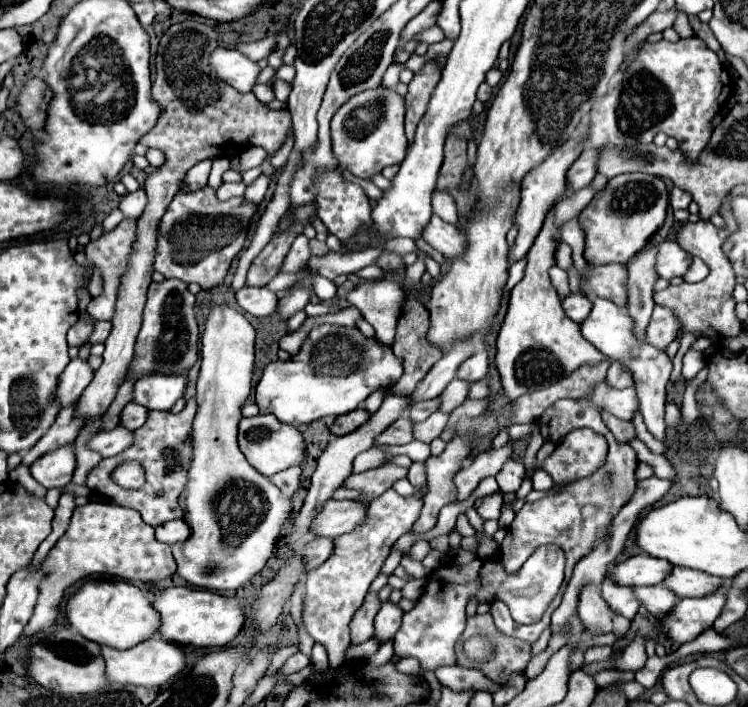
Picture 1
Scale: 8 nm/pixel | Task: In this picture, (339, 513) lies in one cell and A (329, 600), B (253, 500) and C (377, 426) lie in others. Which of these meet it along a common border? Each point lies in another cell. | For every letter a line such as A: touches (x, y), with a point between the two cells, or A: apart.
A: touches (358, 526)
B: apart
C: touches (318, 512)

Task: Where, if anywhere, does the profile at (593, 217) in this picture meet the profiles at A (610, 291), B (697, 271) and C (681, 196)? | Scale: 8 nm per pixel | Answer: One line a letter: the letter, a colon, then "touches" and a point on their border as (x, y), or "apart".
A: touches (606, 264)
B: apart
C: touches (668, 199)

